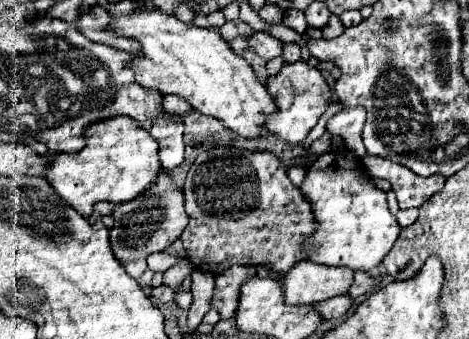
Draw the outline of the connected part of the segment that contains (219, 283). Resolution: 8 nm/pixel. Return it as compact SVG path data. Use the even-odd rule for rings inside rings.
M230 266L226 272L220 272L216 276L216 286L214 286L214 296L210 306L220 312L220 318L232 318L236 308L238 308L238 296L240 296L240 284L248 278L254 276L256 268L254 266Z

